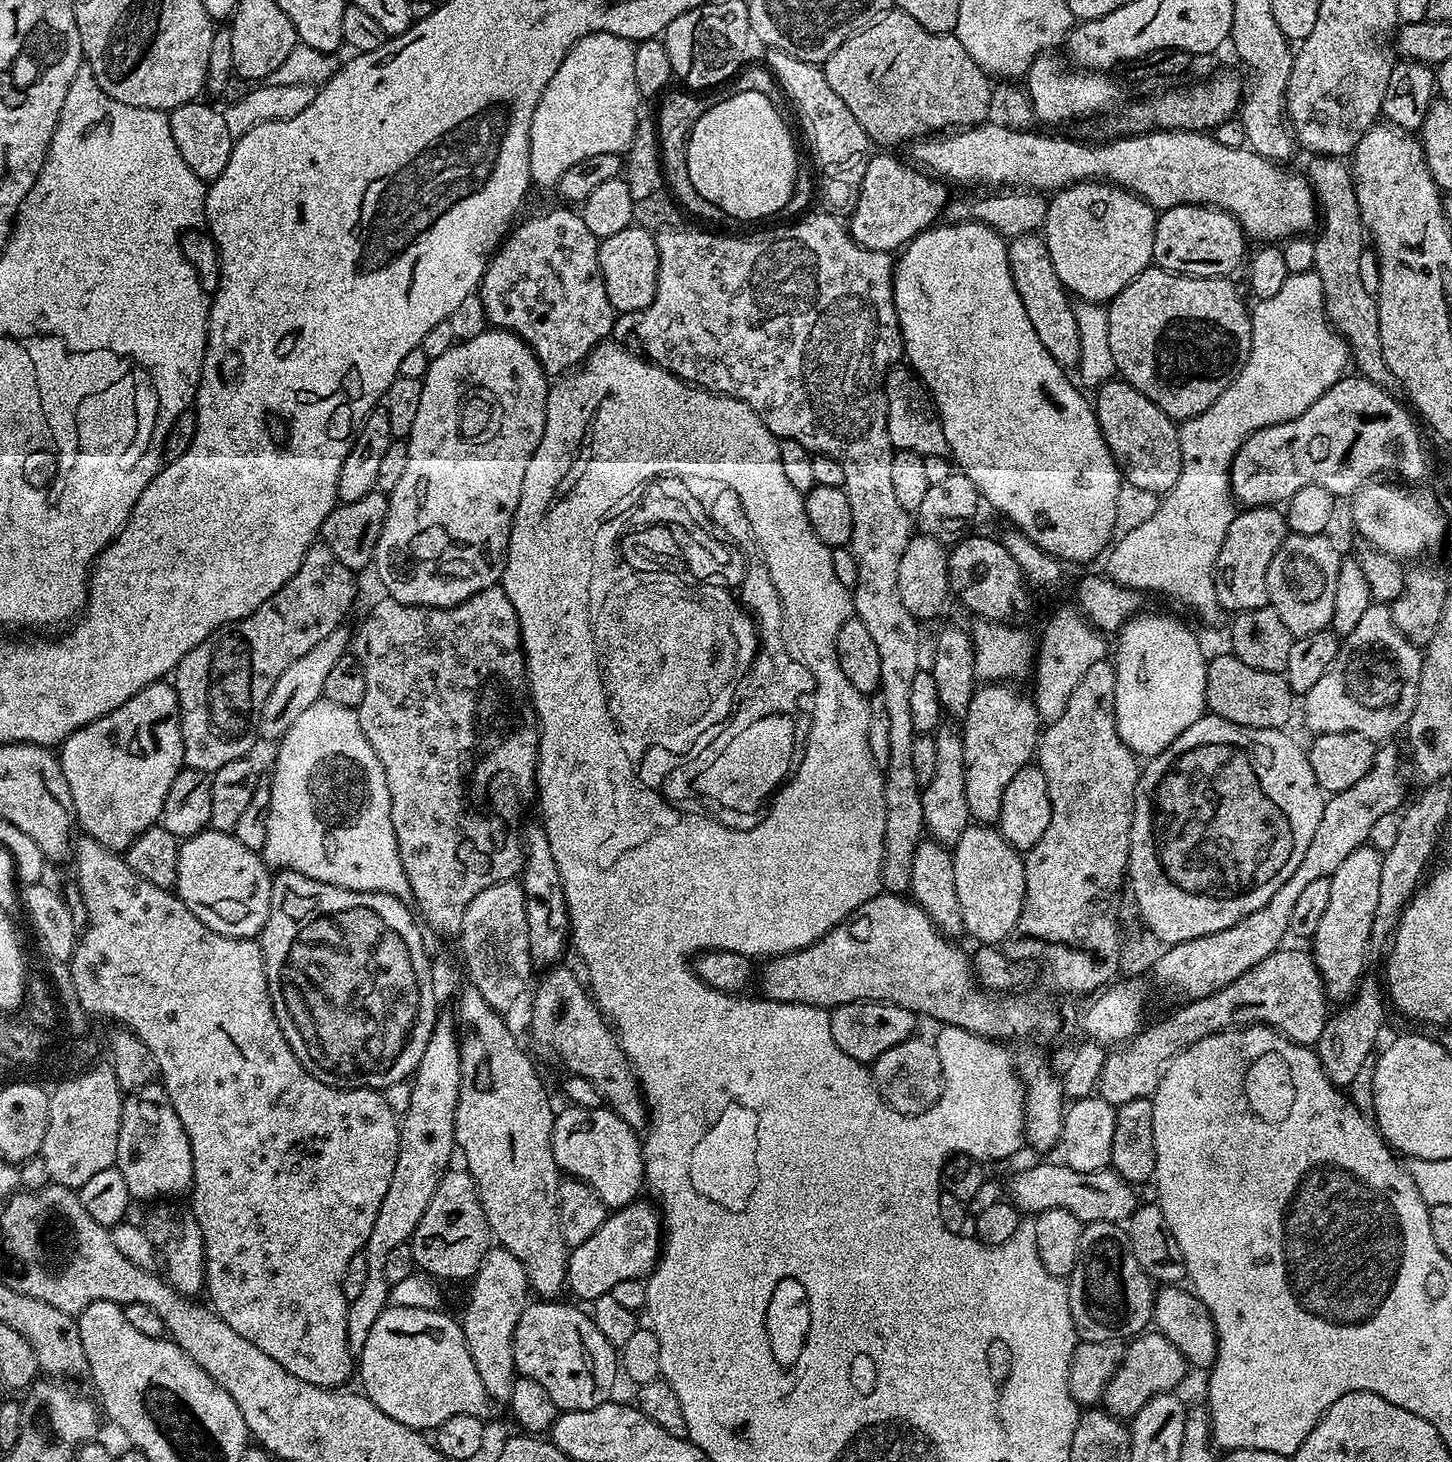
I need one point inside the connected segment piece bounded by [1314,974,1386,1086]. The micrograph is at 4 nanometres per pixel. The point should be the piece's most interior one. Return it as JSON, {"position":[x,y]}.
{"position":[1347,1039]}

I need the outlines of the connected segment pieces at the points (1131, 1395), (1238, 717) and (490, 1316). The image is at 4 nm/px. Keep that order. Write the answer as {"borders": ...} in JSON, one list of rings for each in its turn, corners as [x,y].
{"borders":[[[[1145,1330],[1127,1341],[1124,1361],[1104,1390],[1102,1407],[1117,1420],[1131,1421],[1138,1414],[1138,1410],[1142,1410],[1142,1406],[1150,1402],[1150,1398],[1154,1398],[1159,1392],[1176,1390],[1187,1372],[1190,1372],[1190,1365],[1178,1350],[1178,1346],[1170,1342],[1170,1338],[1155,1330]]],[[[1231,652],[1211,657],[1206,674],[1207,709],[1223,720],[1247,728],[1272,729],[1285,727],[1296,700],[1283,673],[1255,670]]],[[[492,1246],[484,1255],[480,1269],[472,1277],[470,1287],[472,1293],[468,1296],[468,1305],[464,1308],[464,1316],[462,1315],[464,1337],[489,1401],[496,1403],[497,1400],[504,1406],[507,1405],[510,1394],[514,1394],[514,1382],[518,1375],[512,1349],[514,1330],[518,1326],[518,1318],[530,1303],[526,1270],[522,1270],[522,1262],[518,1262],[518,1258],[510,1254],[510,1250]]]]}

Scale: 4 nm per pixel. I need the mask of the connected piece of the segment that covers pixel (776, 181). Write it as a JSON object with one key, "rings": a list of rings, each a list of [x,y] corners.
{"rings":[[[733,91],[731,95],[717,104],[709,103],[706,114],[692,127],[688,139],[690,182],[694,182],[696,193],[713,209],[721,208],[736,220],[764,220],[782,211],[796,188],[796,144],[788,129],[789,121],[782,118],[766,94]]]}

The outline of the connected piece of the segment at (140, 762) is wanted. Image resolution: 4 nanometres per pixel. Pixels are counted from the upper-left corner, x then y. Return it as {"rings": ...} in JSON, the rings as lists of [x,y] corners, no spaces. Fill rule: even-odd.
{"rings":[[[168,682],[146,686],[134,694],[130,702],[118,706],[118,710],[67,736],[59,745],[58,757],[72,795],[72,810],[79,831],[94,838],[108,851],[123,853],[147,828],[155,828],[161,823],[166,794],[170,794],[174,778],[178,778],[180,769],[185,767],[180,703],[175,687]]]}

